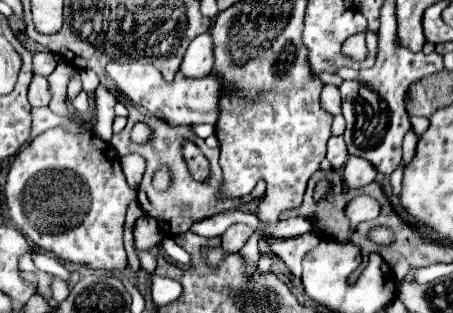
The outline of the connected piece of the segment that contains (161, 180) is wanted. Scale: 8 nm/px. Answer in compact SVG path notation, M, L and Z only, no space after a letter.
M162 166L156 174L154 174L154 188L156 190L168 190L170 184L172 184L172 176L170 176L170 170L166 166Z

